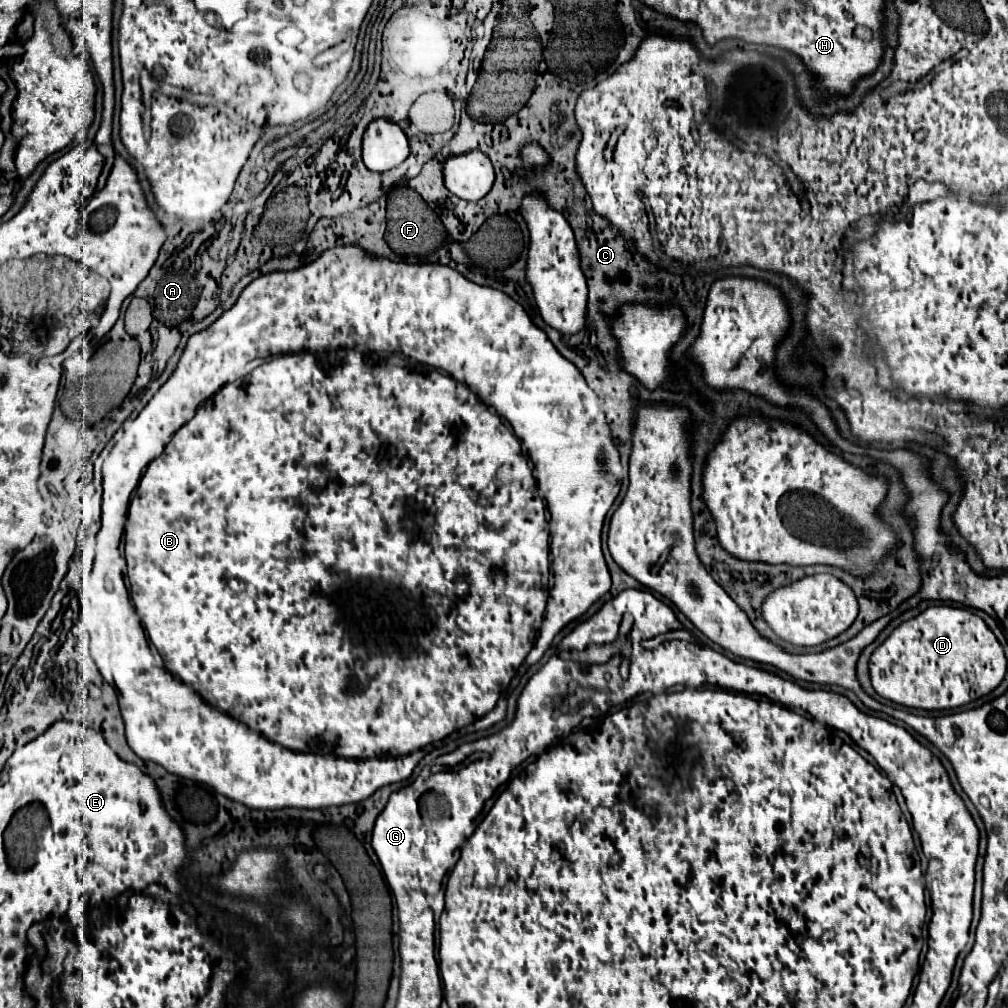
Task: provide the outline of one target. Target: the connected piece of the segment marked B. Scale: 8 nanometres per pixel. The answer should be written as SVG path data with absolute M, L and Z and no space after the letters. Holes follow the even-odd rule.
M333 247L333 249L329 249L329 251L327 251L327 253L323 253L323 255L321 255L321 257L317 257L317 261L313 261L313 263L309 263L309 265L305 265L305 267L299 267L299 269L295 269L295 271L285 271L285 273L283 273L283 271L275 271L275 273L267 273L267 275L261 275L261 277L257 277L257 279L255 279L255 281L253 281L253 283L251 283L251 285L247 285L247 287L245 287L245 289L243 289L243 293L241 293L241 297L239 297L239 301L237 301L237 303L235 303L235 305L233 305L233 307L231 307L231 309L229 309L229 311L225 311L225 313L223 313L223 315L221 315L221 317L219 317L219 319L217 319L217 321L215 321L215 323L213 323L213 325L211 325L211 327L207 327L207 329L205 329L205 331L201 331L201 333L195 333L195 335L193 335L193 337L191 337L191 339L189 339L189 341L187 341L187 347L185 347L185 351L183 351L183 355L181 355L181 359L179 359L179 363L177 363L177 369L175 369L175 373L173 373L173 375L171 375L171 377L169 377L169 381L167 381L167 383L165 383L165 385L163 385L163 387L161 387L161 389L159 389L159 391L157 391L157 393L155 393L155 395L153 395L153 399L151 399L151 400L150 400L150 401L149 401L149 403L147 403L147 405L145 405L145 409L143 409L143 411L141 411L141 413L139 413L139 415L138 415L138 416L137 416L137 419L135 419L135 421L133 421L133 422L132 422L132 424L131 424L131 425L130 425L130 426L129 426L129 429L127 429L127 431L125 431L125 433L124 433L124 435L123 435L123 437L121 437L121 439L119 439L119 441L117 441L117 443L115 443L115 447L113 447L113 449L111 449L111 453L109 453L109 455L107 455L107 457L105 457L105 461L103 461L103 525L101 525L101 531L99 531L99 533L97 533L97 555L95 555L95 557L97 557L97 559L95 559L95 565L93 565L93 571L91 571L91 577L89 577L89 581L87 581L87 583L83 583L83 587L81 587L81 591L79 591L79 599L81 599L81 623L83 623L83 625L85 625L85 627L87 627L87 631L89 631L89 649L91 649L91 657L93 657L93 661L95 661L95 665L97 665L97 669L99 669L99 673L101 673L101 675L103 675L103 679L105 679L105 681L107 681L107 683L109 683L109 685L113 685L113 687L116 687L116 690L117 690L117 695L119 695L119 705L125 705L125 711L123 711L123 713L125 713L125 717L123 717L123 721L125 721L125 733L127 733L127 743L129 743L129 747L131 747L131 749L133 749L133 751L135 751L135 755L137 755L137 757L141 757L141 759L145 759L145 761L153 761L153 763L157 763L157 765L161 765L161 767L165 767L165 769L167 769L167 771L169 771L169 773L175 773L175 775L179 775L179 777L187 777L187 779L197 779L197 781L201 781L201 783L207 783L207 785L209 785L209 787L213 787L213 789L217 789L217 793L221 793L221 795L225 795L225 797L229 797L229 799L233 799L233 801L237 801L237 803L243 803L243 805L249 805L249 807L251 807L251 809L269 809L269 811L273 811L273 809L285 809L285 807L297 807L297 809L327 809L327 807L341 807L341 805L349 805L349 803L361 803L361 801L365 801L365 799L367 799L367 797L369 797L369 789L381 789L381 787L385 787L385 785L391 785L391 783L399 783L399 781L405 781L405 779L407 779L407 777L409 777L409 775L411 775L411 773L413 773L413 769L415 769L415 765L417 765L417 763L419 763L419 759L421 759L421 751L417 751L417 749L421 749L421 747L425 747L425 745L429 745L429 743L433 743L433 741L439 741L439 739L443 739L443 737L447 737L447 735L449 735L449 733L453 733L453 731L455 731L455 729L461 729L461 727L467 727L467 725L471 725L471 723L473 723L473 721L476 721L476 722L479 722L479 723L480 723L480 722L481 722L481 730L486 730L486 729L488 729L488 728L489 728L489 727L491 727L491 726L493 726L493 725L494 725L494 724L496 724L496 723L498 723L498 722L500 722L500 721L502 721L502 720L504 720L504 719L505 719L505 717L506 717L506 711L507 711L507 703L503 703L503 702L504 702L504 700L506 700L506 699L500 699L500 700L502 700L502 701L500 701L500 702L501 702L501 703L497 703L497 701L499 701L499 697L501 697L501 693L503 693L503 691L505 691L505 689L507 689L507 687L509 687L509 688L508 688L508 689L515 689L515 688L516 688L516 687L517 687L517 686L518 686L518 685L519 685L519 682L520 682L520 678L521 678L521 677L522 677L522 676L523 676L523 675L524 675L524 674L525 674L525 673L526 673L526 671L527 671L527 670L528 670L528 668L529 668L529 667L530 667L530 666L531 666L531 665L533 665L533 663L537 663L537 661L539 661L539 659L541 659L541 657L543 657L543 653L545 653L545 651L547 651L547 649L549 649L549 647L551 647L551 641L553 641L553 639L555 639L555 635L557 635L557 633L559 633L559 631L561 631L561 629L563 629L563 627L565 627L565 625L569 625L569 623L571 623L571 621L575 621L575 619L579 619L579 617L581 617L581 615L585 615L585 613L587 613L587 611L589 611L589 607L591 607L591 605L593 605L593 603L597 603L597 601L599 601L599 599L601 599L601 597L603 597L603 595L605 595L605 593L607 593L607 591L609 591L609 589L611 589L611 577L609 577L609 569L607 569L607 565L605 565L605 559L603 559L603 551L601 551L601 529L603 529L603 521L605 521L605 515L607 515L607 511L609 511L609 509L611 509L611 505L613 505L613 501L615 501L615 497L617 497L617 493L619 493L619 487L621 487L621 477L623 477L623 467L621 467L621 459L619 459L619 451L617 451L617 447L615 447L615 445L613 445L613 441L611 441L611 431L609 431L609 423L607 423L607 419L605 419L605 413L603 413L603 409L601 409L601 401L599 401L599 397L597 397L597 395L595 395L595 393L593 393L593 391L591 391L591 389L589 389L589 385L587 385L587 383L585 383L585 379L583 379L583 375L581 375L581 373L579 373L579 369L577 369L577 367L575 367L575 365L573 365L573 363L571 363L571 361L567 361L567 359L565 359L565 357L563 357L563 355L561 355L561 353L559 353L559 351L557 351L557 349L555 349L555 347L553 347L553 343L551 343L551 341L549 341L549 337L547 337L547 335L545 335L545 333L543 333L543 331L541 331L541 329L539 329L539 327L535 327L535 325L533 325L533 321L531 321L531 319L529 319L529 315L527 315L527 311L525 311L525 309L523 309L523 307L521 307L521 305L519 305L519 303L517 303L517 301L513 301L513 299L511 299L511 297L509 297L509 295L505 295L505 293L501 293L501 291L497 291L497 289L491 289L491 287L481 287L481 285L477 285L477 283L473 283L473 281L469 281L469 279L465 279L465 277L463 277L463 275L461 275L461 273L457 273L457 271L455 271L455 269L451 269L451 267L443 267L443 265L407 265L407 263L395 263L395 261L389 261L389 259L371 259L371 257L367 257L367 255L365 255L365 253L363 253L363 251L361 251L361 249L359 249L359 247L355 247L355 249L347 249L347 247ZM269 355L281 355L281 357L275 357L275 359L271 359L271 361L267 361L267 363L263 363L263 365L261 365L261 367L257 367L257 369L253 369L253 371L251 371L251 373L249 373L249 375L245 375L245 377L241 377L241 371L242 371L242 370L243 370L243 367L245 367L245 365L247 365L247 363L249 363L249 361L253 361L253 359L255 359L255 357L269 357ZM487 405L493 405L493 407L495 407L495 409L497 409L497 413L499 413L499 415L501 415L501 417L505 417L505 419L507 419L507 421L509 421L509 423L511 423L511 427L513 427L513 431L515 431L515 435L517 435L517 437L515 437L515 435L513 435L513 431L511 431L511 429L509 429L509 427L507 427L507 425L505 425L505 423L503 423L503 421L501 421L501 417L499 417L499 415L495 415L495 413L493 413L493 411L489 411L489 407L487 407ZM517 439L519 439L519 441L521 441L521 443L523 443L523 449L525 449L525 451L527 451L527 457L529 457L529 461L531 461L531 465L533 465L533 475L531 475L531 469L529 469L529 463L527 463L527 459L525 459L525 455L523 455L523 449L521 449L521 443L519 443L519 441L517 441ZM537 489L539 489L539 493L541 493L541 497L543 497L543 499L545 499L545 503L547 503L547 509L549 509L549 515L551 515L551 518L550 518L550 519L549 519L549 522L547 522L547 519L545 519L545 505L543 505L543 499L541 499L541 497L539 497L539 493L537 493ZM123 525L125 525L125 557L123 557L123 555L121 555L121 551L119 551L119 545L121 545L121 535L123 535ZM125 559L127 559L127 575L129 575L129 583L131 583L131 589L129 589L129 591L127 591L127 587L125 587L125 581L123 581L123 571L125 571ZM141 623L143 623L143 625L145 625L145 631L147 631L147 635L149 635L149 639L151 639L151 643L153 643L153 645L155 645L155 647L157 647L157 651L161 651L161 653L163 653L163 661L165 661L165 667L167 667L167 669L169 669L169 671L167 671L167 669L163 669L163 667L159 667L159 665L157 665L157 661L155 661L155 657L153 657L153 651L151 651L151 649L149 649L149 643L147 643L147 637L145 637L145 631L143 631L143 627L141 627Z

